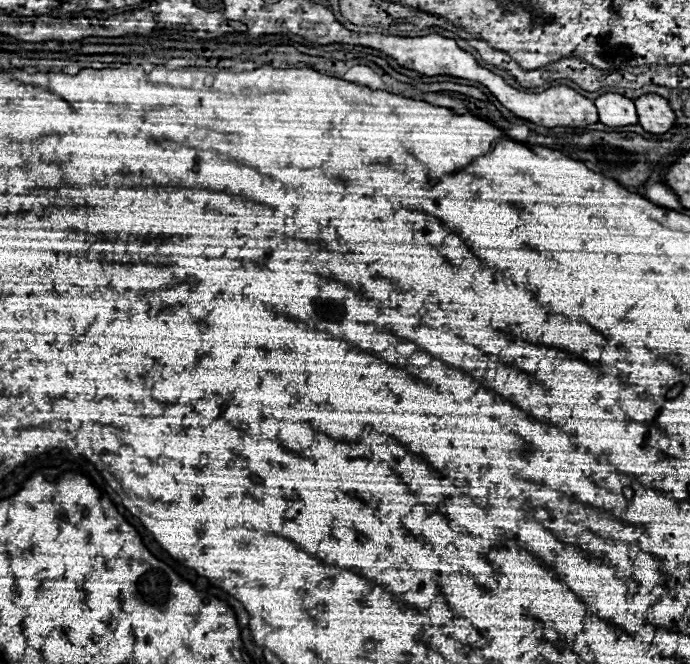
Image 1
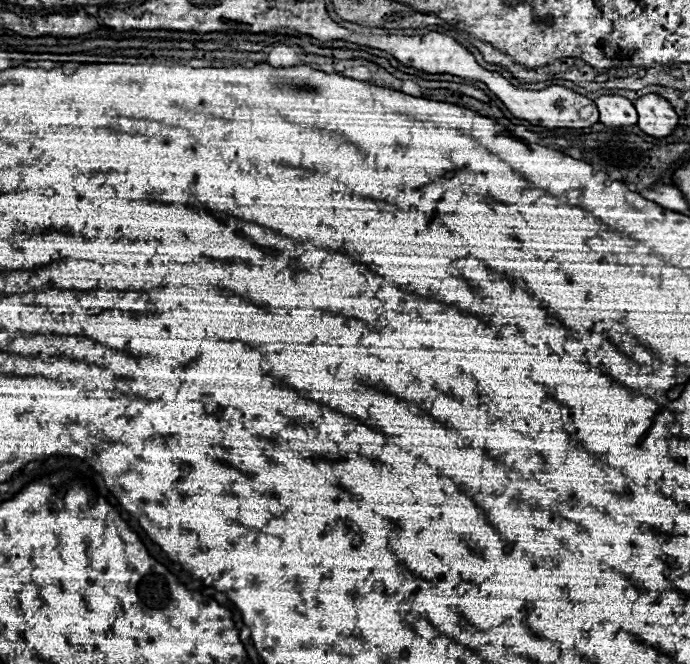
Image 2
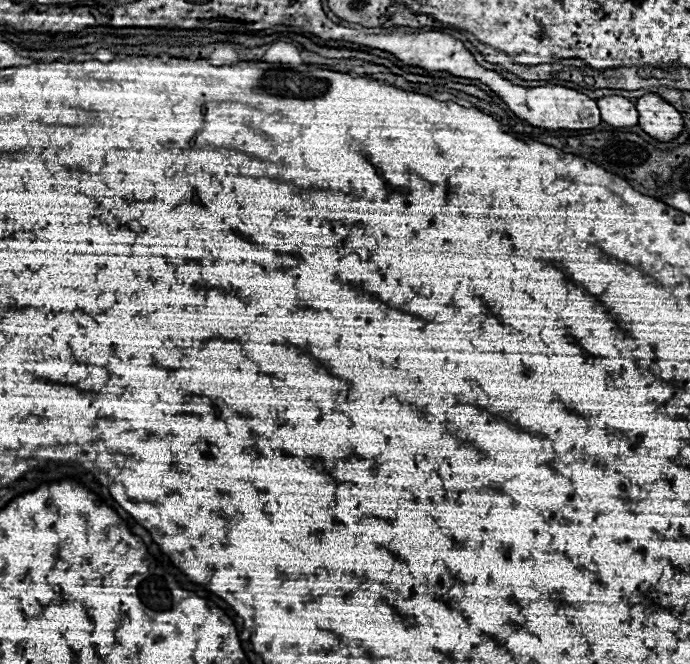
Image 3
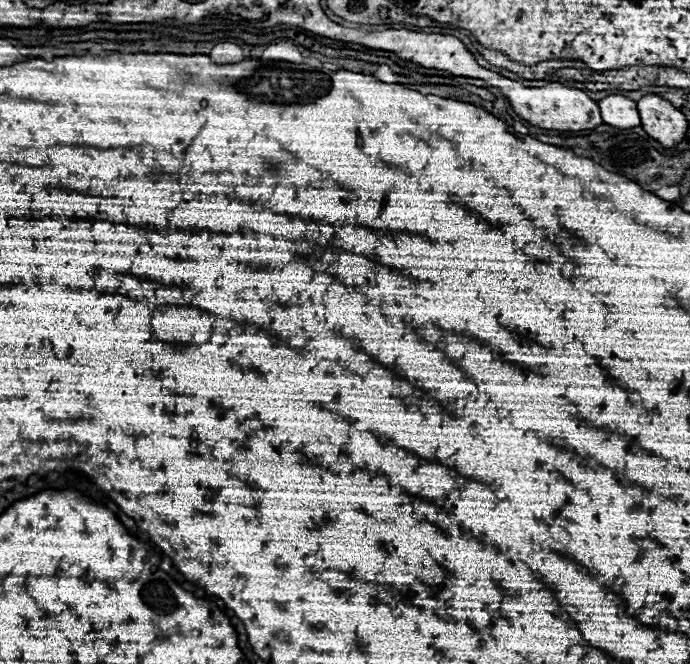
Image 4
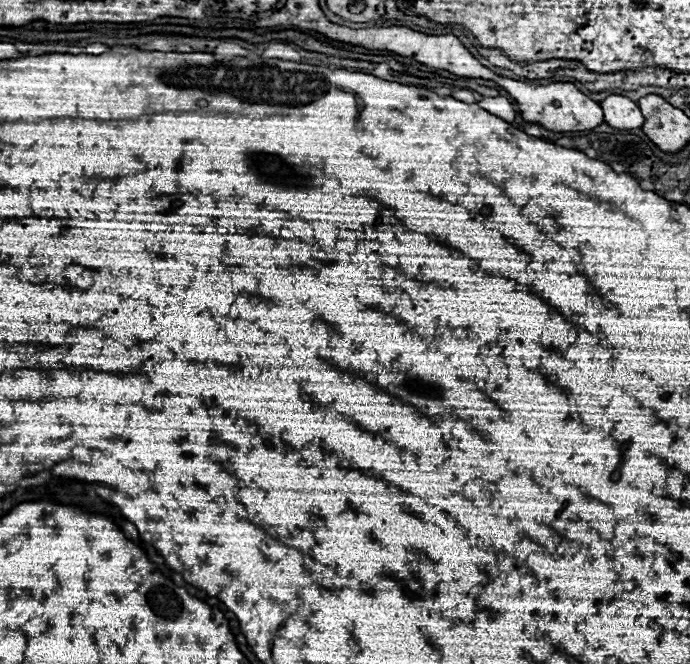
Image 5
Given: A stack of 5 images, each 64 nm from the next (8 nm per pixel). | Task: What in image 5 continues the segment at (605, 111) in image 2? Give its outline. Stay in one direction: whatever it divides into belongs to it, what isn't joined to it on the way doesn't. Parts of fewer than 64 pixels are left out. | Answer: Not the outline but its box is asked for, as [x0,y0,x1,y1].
[600,94,644,130]

